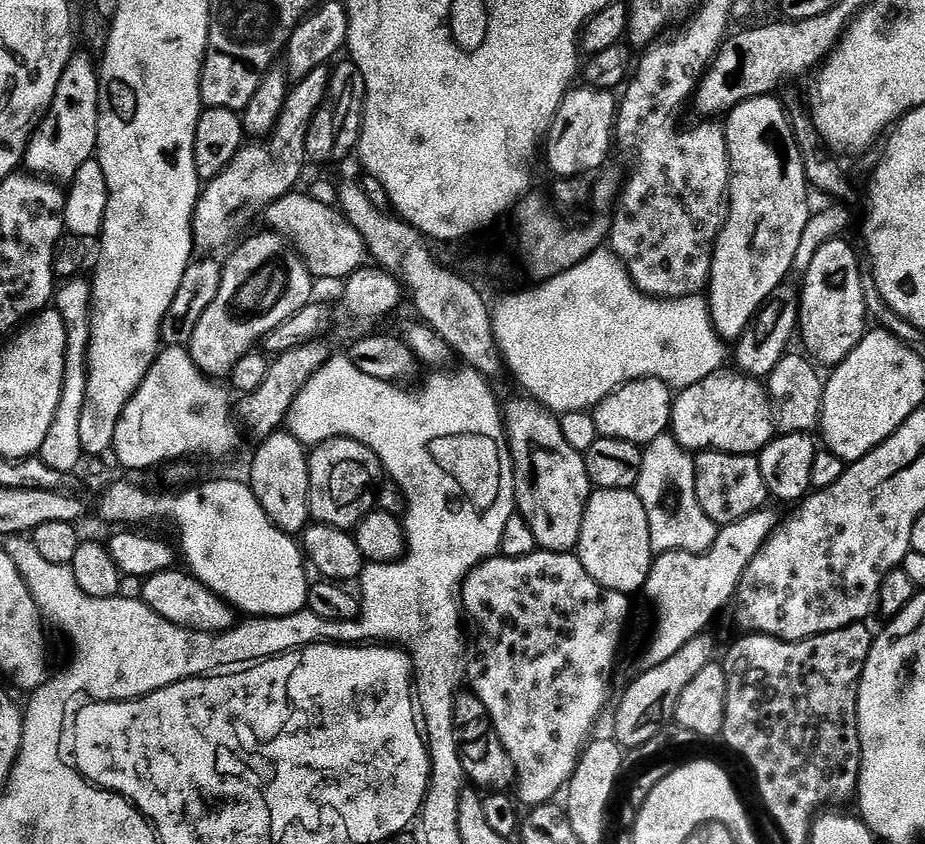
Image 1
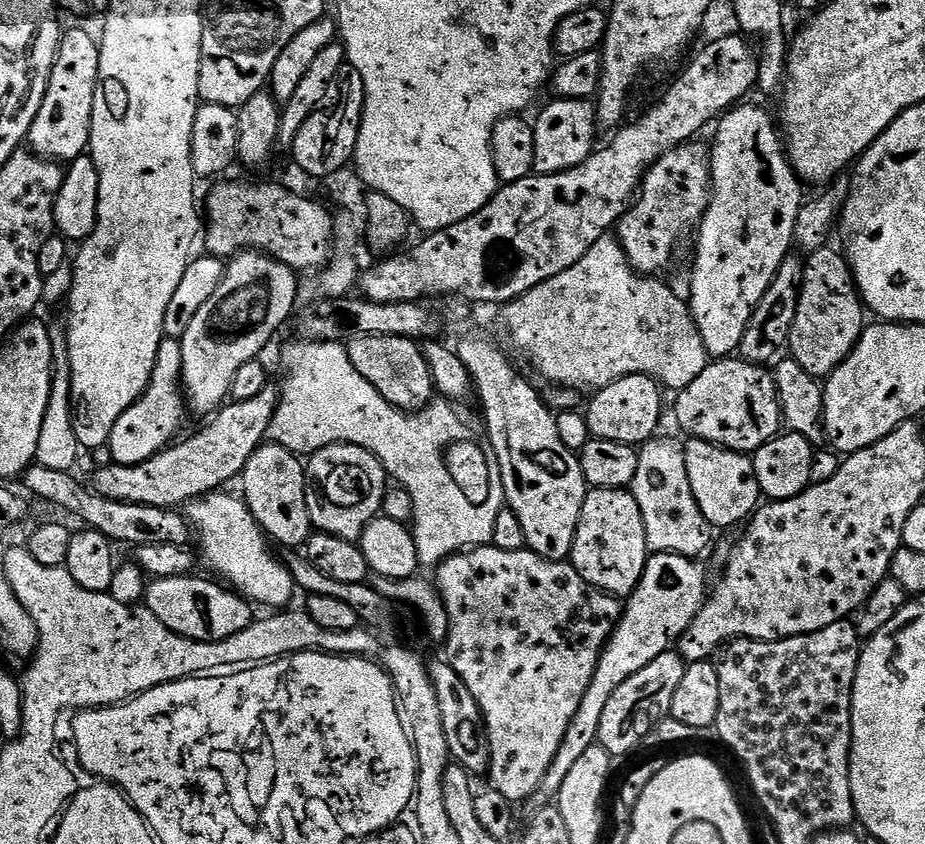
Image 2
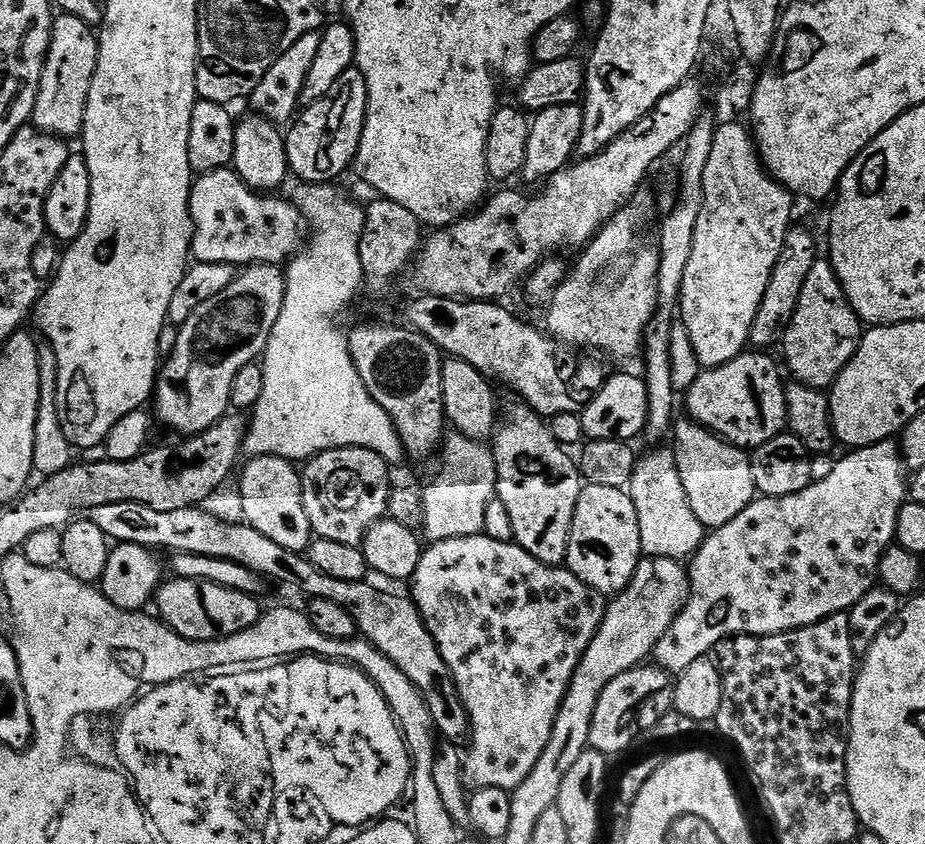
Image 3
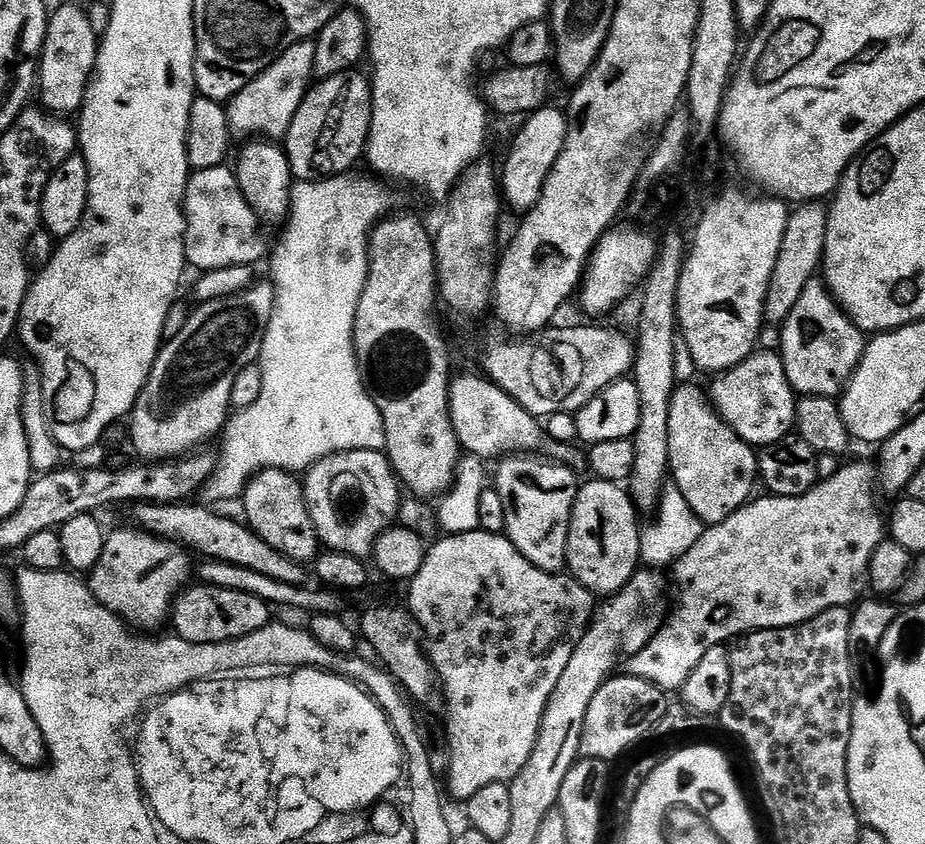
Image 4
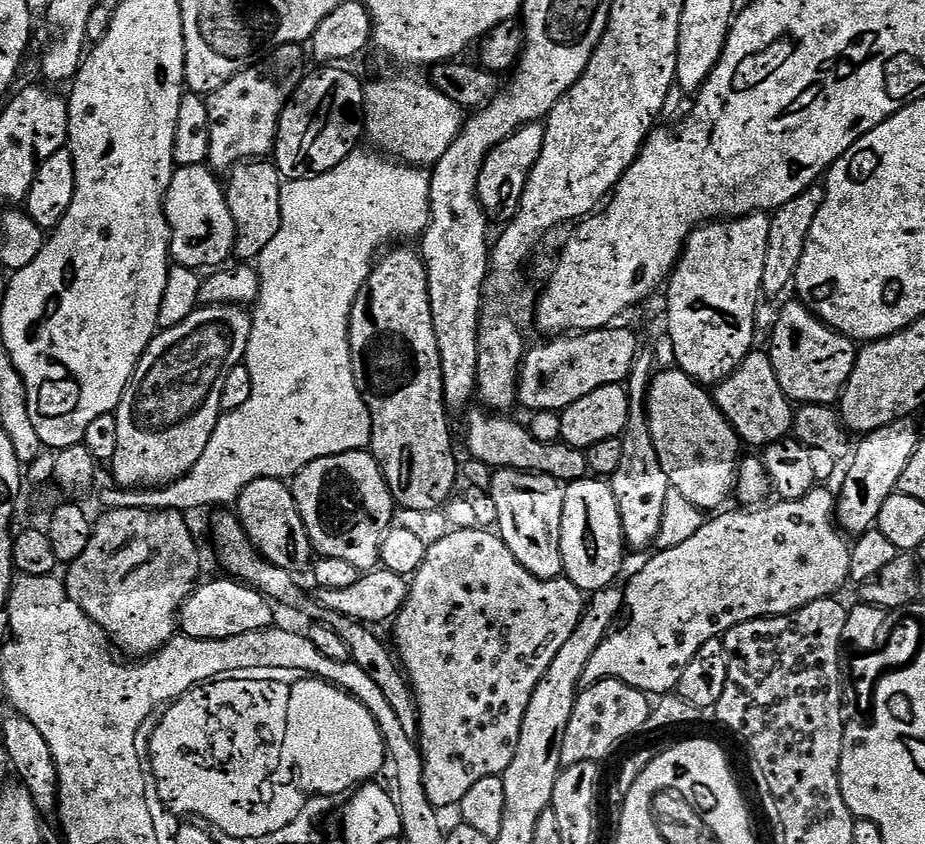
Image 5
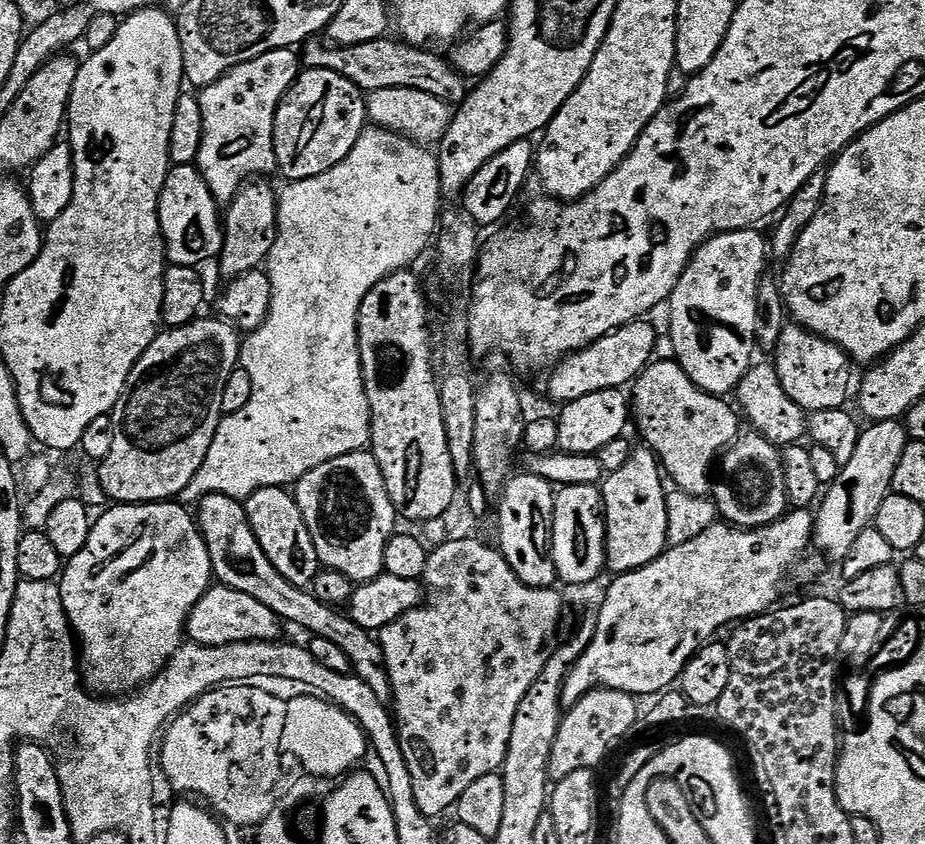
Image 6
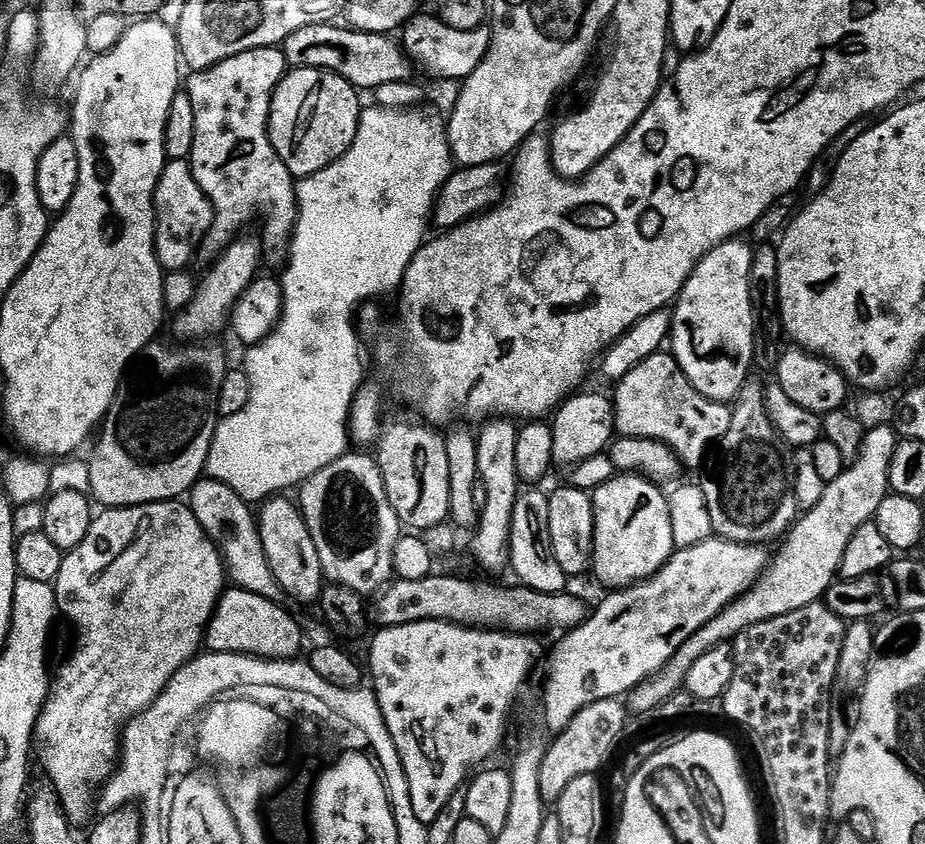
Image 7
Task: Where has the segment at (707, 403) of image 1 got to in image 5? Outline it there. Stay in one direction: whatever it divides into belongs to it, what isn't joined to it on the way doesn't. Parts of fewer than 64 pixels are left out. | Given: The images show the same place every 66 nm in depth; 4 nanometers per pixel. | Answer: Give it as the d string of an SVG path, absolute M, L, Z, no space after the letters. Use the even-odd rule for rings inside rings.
M767 351L749 352L740 367L720 381L714 399L745 445L767 446L785 439L792 432L794 404L782 386L778 386L778 374L774 372L774 362Z

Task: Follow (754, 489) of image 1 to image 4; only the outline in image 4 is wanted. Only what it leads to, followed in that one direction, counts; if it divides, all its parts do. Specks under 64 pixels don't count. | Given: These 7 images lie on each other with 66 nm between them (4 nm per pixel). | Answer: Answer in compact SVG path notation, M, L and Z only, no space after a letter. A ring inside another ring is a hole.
M684 382L677 387L670 398L670 414L669 414L669 434L668 434L668 469L670 473L671 483L678 486L678 490L682 490L682 498L686 498L686 502L690 502L690 510L694 510L694 514L698 514L698 518L705 526L711 526L718 522L726 522L726 518L730 518L730 514L734 514L738 509L744 507L753 499L752 487L758 484L758 452L751 444L747 444L744 439L739 436L728 423L725 422L712 407L709 397L700 388L695 388L695 383Z

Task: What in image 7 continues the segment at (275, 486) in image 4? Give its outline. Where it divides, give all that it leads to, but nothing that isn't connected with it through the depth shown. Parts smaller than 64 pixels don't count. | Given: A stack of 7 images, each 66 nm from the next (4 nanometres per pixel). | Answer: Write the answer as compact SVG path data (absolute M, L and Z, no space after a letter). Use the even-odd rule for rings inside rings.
M269 498L259 505L258 523L262 546L285 597L289 601L297 600L300 604L315 605L326 583L322 562L318 558L318 546L314 546L314 538L310 538L304 513L293 501L291 504L284 499L288 498Z

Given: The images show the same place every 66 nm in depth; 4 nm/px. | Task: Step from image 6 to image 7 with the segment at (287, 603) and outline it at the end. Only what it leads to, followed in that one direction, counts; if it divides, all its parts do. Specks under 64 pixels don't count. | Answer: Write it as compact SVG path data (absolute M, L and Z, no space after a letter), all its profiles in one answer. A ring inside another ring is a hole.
M205 477L197 480L188 498L188 505L192 513L198 518L208 539L219 552L221 569L233 587L246 590L248 593L258 594L268 601L283 603L284 591L274 578L269 560L262 546L255 513L246 500L235 494L225 483Z

